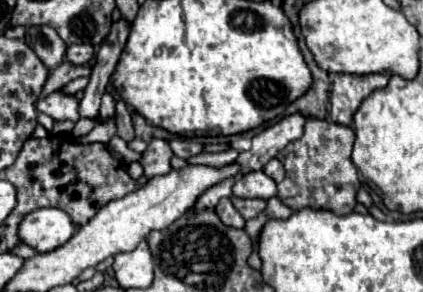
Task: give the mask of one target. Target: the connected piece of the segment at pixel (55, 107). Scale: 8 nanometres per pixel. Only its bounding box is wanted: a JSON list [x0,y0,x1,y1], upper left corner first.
[36,92,80,122]

